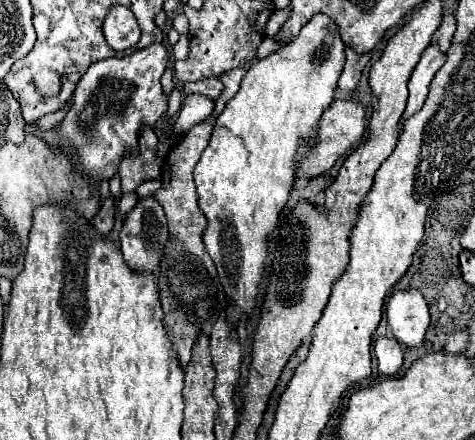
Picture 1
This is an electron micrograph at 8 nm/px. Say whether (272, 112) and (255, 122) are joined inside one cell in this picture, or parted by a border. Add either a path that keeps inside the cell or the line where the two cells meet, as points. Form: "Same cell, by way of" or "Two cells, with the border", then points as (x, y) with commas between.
Same cell, by way of (263, 116)

